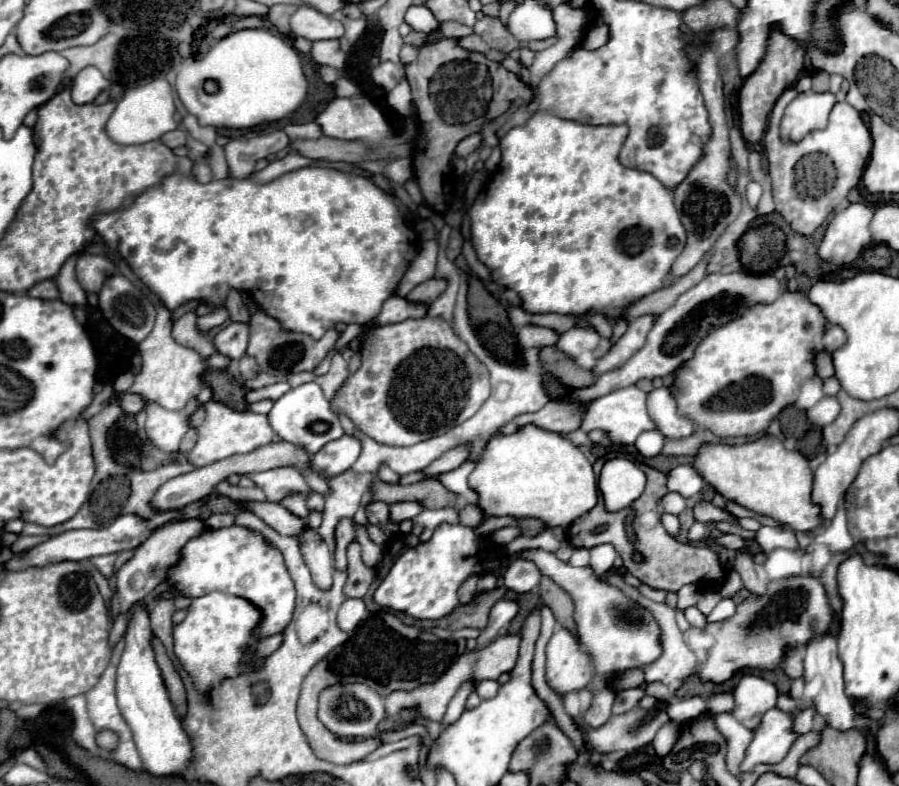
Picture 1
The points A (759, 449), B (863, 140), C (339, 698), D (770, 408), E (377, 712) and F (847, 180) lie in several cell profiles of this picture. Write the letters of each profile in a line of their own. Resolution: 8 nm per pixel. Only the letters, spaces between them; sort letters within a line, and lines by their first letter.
A
B F
C E
D

